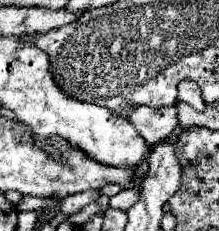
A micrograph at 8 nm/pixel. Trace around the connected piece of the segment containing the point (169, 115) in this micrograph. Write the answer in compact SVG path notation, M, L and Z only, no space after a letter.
M142 105L134 109L130 121L148 145L156 145L178 127L178 109L174 105L160 109Z

